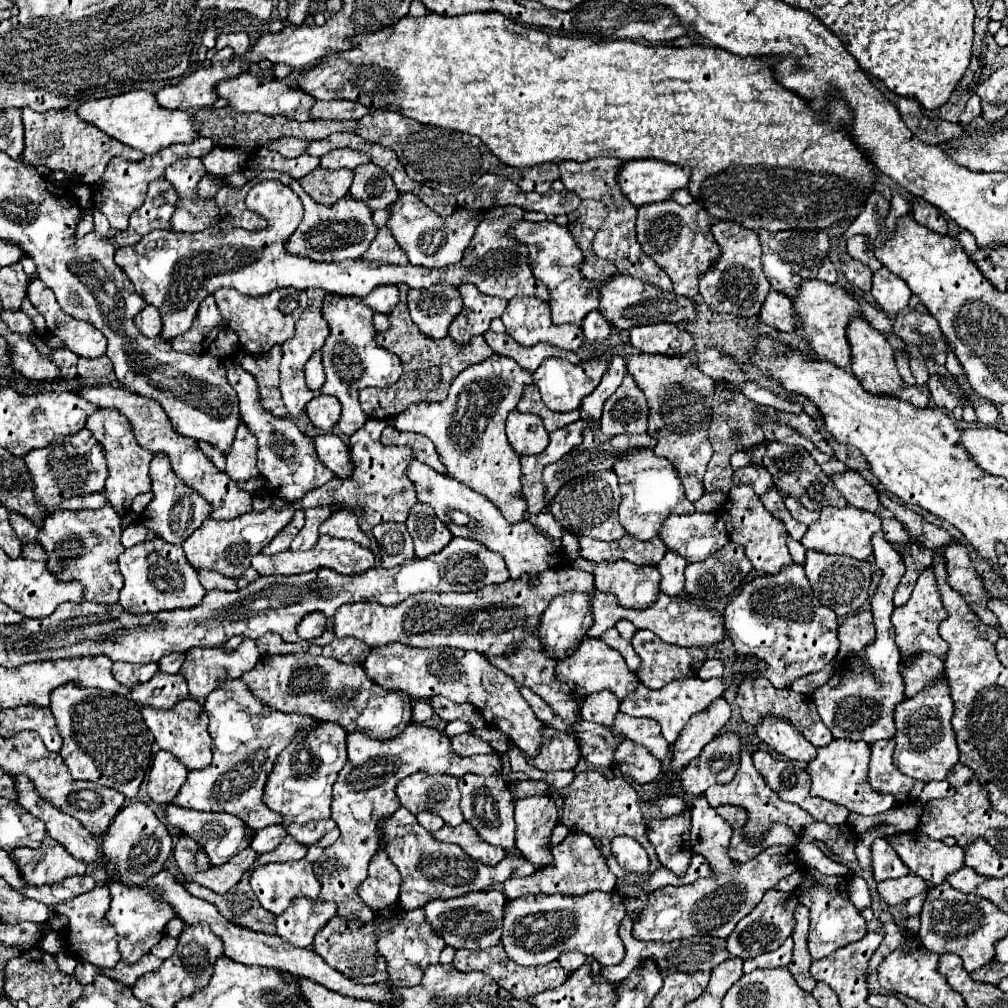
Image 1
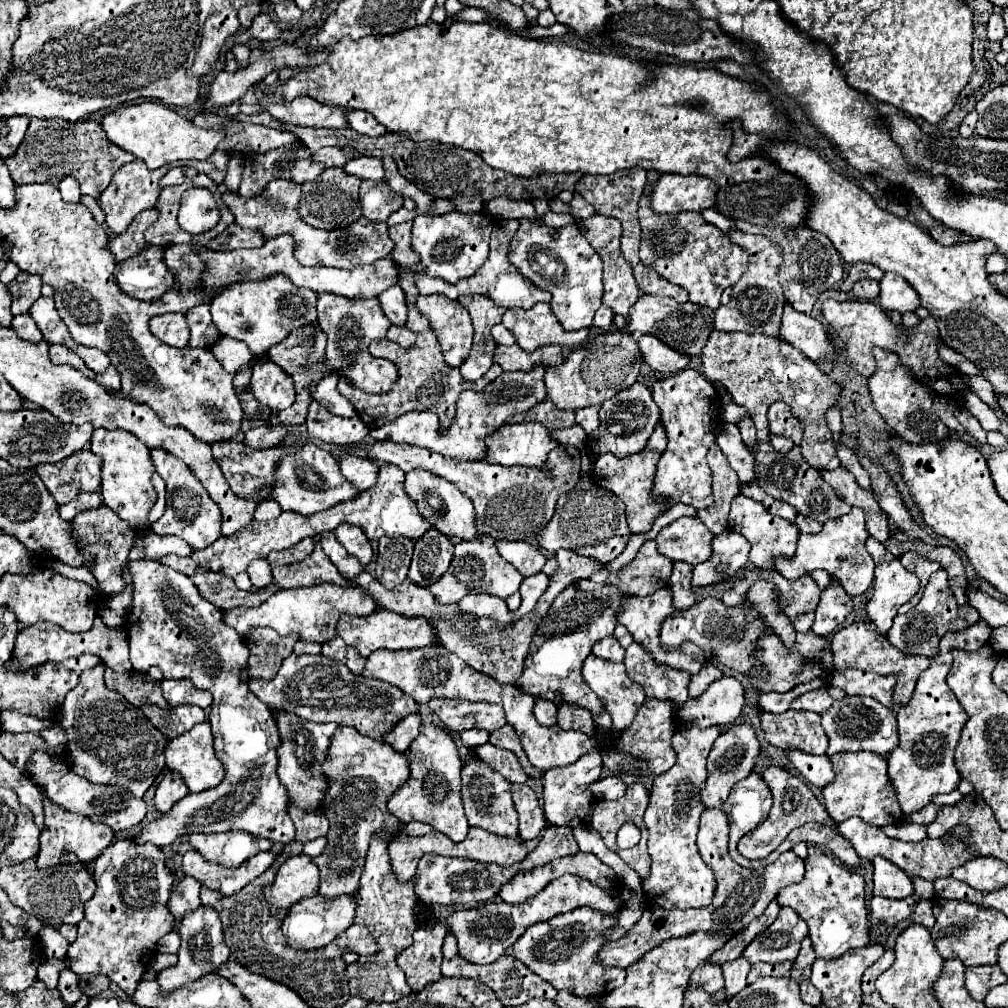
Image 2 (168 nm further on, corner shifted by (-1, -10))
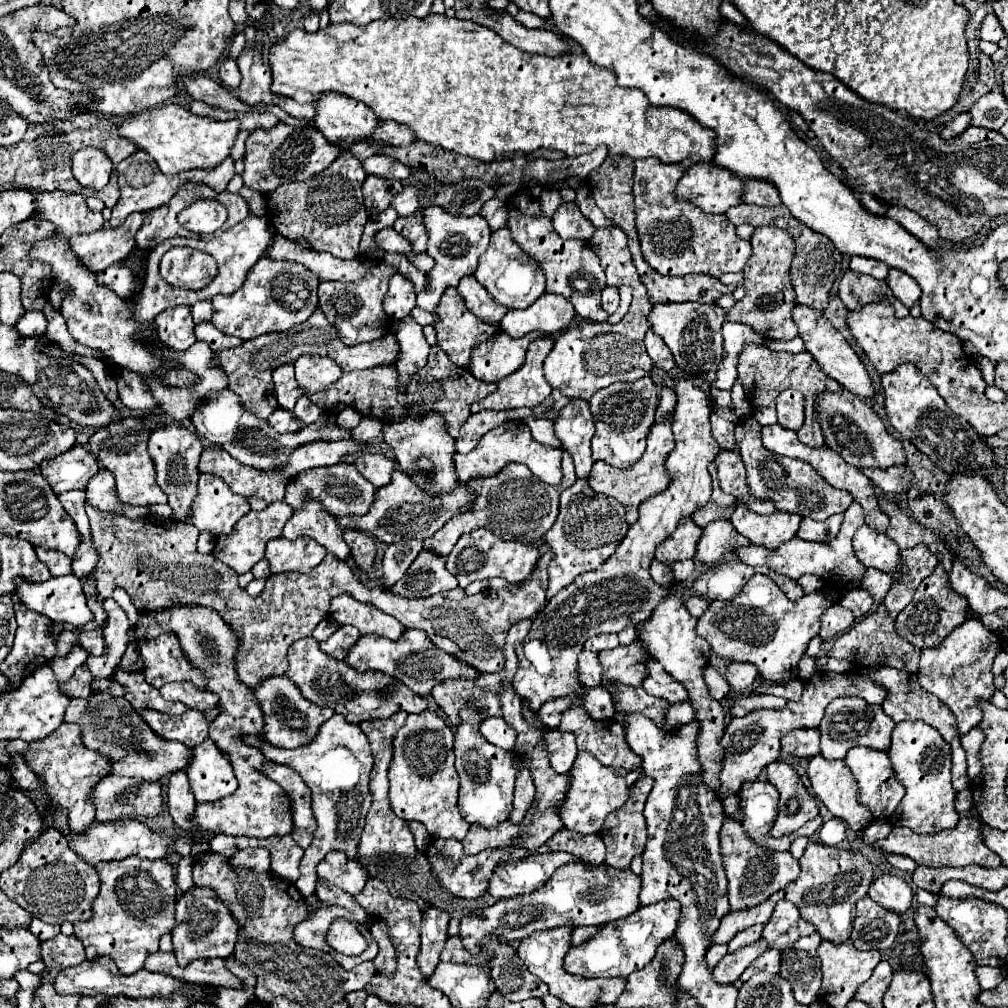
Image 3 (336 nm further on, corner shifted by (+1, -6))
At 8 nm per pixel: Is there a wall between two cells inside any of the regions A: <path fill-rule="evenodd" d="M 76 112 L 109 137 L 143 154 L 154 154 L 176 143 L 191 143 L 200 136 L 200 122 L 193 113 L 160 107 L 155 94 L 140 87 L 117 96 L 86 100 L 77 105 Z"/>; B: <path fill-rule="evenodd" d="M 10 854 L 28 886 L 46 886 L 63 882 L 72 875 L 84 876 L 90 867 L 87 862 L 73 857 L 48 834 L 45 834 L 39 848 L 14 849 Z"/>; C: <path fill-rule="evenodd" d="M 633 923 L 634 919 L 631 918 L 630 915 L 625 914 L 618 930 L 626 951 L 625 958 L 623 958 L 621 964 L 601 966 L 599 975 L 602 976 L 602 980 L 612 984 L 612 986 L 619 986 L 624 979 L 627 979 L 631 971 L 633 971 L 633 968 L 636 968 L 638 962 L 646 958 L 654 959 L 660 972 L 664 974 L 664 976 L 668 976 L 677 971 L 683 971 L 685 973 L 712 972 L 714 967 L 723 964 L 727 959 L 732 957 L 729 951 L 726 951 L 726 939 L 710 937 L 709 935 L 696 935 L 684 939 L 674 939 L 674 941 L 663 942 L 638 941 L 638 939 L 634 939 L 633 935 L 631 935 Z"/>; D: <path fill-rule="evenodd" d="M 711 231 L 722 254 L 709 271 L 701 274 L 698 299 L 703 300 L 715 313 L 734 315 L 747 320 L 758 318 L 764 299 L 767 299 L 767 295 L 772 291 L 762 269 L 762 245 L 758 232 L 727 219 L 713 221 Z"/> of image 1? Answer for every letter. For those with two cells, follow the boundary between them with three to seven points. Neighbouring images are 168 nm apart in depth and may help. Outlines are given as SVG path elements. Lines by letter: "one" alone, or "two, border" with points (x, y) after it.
A: one
B: one
C: one
D: one

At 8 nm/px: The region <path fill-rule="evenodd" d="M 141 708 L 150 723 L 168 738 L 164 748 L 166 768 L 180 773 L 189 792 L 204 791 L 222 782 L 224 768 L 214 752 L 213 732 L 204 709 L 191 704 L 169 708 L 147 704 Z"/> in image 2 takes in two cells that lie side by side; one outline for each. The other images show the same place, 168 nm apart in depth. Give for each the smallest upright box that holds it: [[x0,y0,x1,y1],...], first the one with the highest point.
[[141,704,207,739],[165,720,224,793]]

